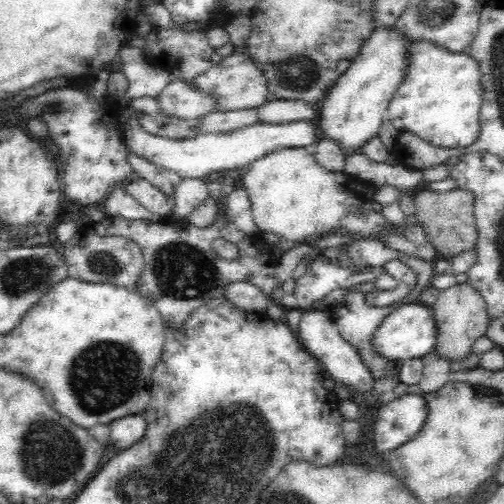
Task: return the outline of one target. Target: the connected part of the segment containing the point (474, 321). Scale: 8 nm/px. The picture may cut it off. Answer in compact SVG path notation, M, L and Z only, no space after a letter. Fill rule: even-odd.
M455 283L442 289L436 302L430 307L438 329L434 352L450 362L470 357L473 353L472 345L477 338L486 334L491 319L486 310L486 301L480 297L480 293L468 283Z

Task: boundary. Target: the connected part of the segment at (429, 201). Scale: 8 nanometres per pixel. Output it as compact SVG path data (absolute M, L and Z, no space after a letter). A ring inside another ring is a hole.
M452 189L443 193L428 190L413 195L415 216L422 230L426 231L426 239L434 245L441 258L449 260L462 251L475 248L478 240L478 229L474 217L474 195L466 189Z

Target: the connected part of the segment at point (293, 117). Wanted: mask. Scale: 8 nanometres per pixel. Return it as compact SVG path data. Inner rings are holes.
M280 99L266 102L257 109L257 112L258 123L275 125L283 122L310 121L317 115L313 106L308 106L304 102L290 102Z

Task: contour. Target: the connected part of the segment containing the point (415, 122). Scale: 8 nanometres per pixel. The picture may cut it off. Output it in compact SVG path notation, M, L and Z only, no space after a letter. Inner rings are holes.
M414 41L408 46L408 64L405 78L398 86L386 118L401 132L412 132L422 141L440 149L456 149L474 145L480 135L480 110L483 102L483 87L480 80L480 68L468 53L450 52L440 48L432 41Z

